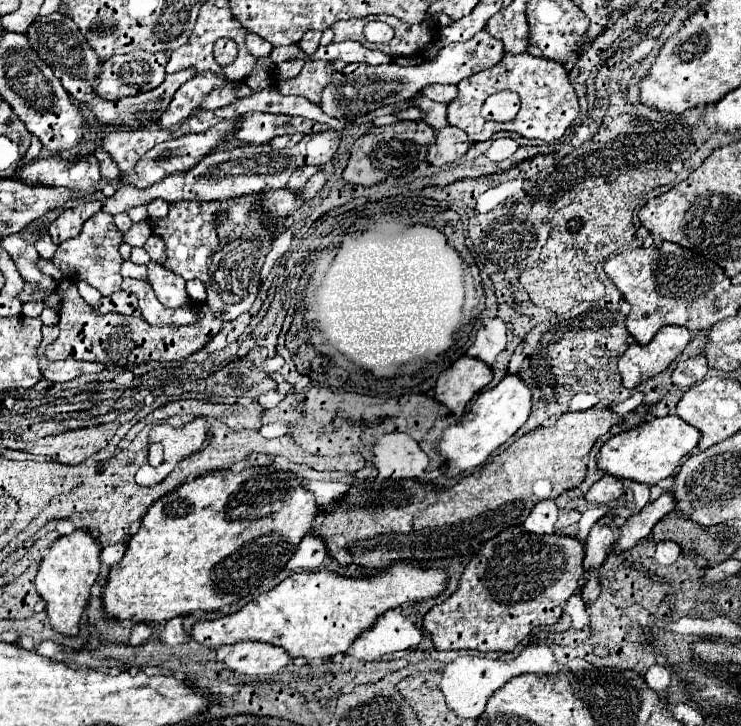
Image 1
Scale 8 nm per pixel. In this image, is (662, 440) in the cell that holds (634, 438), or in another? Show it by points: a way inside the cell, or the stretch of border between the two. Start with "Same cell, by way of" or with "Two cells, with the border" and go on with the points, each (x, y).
Same cell, by way of (633, 441)

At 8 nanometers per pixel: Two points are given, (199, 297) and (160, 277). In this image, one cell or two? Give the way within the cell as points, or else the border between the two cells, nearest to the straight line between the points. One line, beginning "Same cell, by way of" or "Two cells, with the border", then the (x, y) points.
Two cells, with the border (186, 281), (186, 290), (189, 294), (189, 297), (192, 300)

